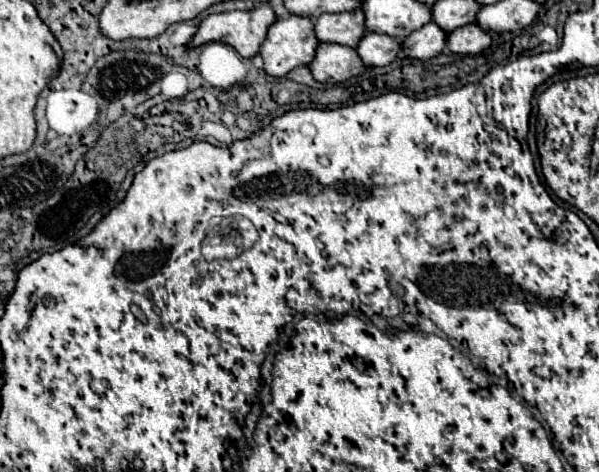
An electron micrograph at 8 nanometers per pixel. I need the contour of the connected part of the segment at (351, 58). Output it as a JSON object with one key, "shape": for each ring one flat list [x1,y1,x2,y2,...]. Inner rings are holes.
{"shape":[[321,43,315,49,315,57,309,63,311,75,319,83,343,83,349,77,361,75,365,71,365,65,361,59,357,59,357,51,351,47,337,47,331,43]]}

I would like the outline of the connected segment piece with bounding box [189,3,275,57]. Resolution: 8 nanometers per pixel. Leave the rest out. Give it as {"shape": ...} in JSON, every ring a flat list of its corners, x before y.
{"shape":[[263,3,259,9,251,9,251,11,229,11,229,13,209,15,209,17,205,17,199,23,197,33,189,41,189,47,199,47,203,43,219,41,219,43,231,45,243,57,255,57,257,55,257,47,261,47,261,43,265,41,265,31,269,29,269,25,273,21,275,21,273,9,267,3]]}

